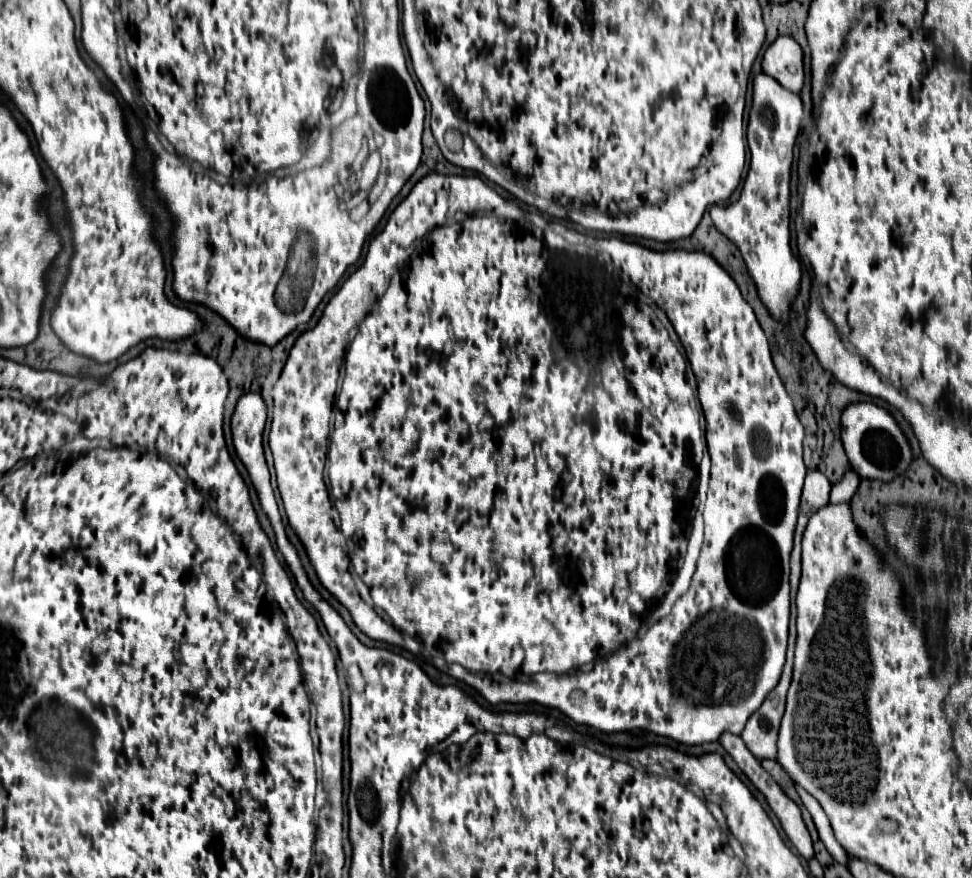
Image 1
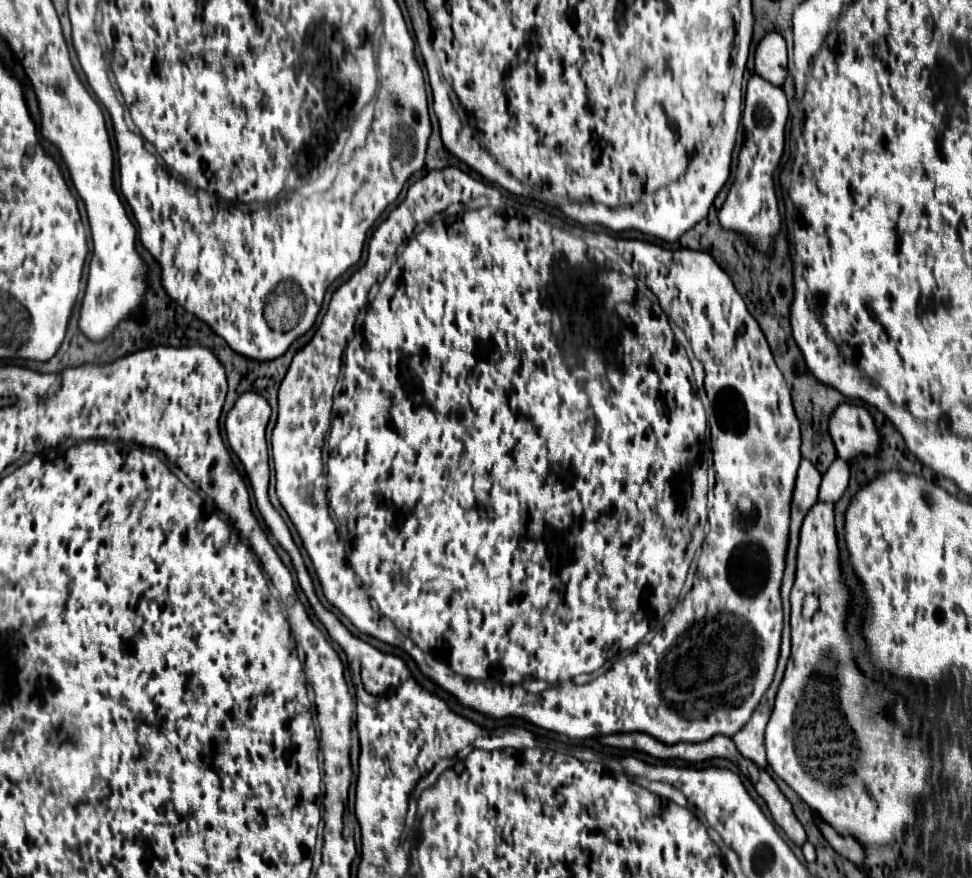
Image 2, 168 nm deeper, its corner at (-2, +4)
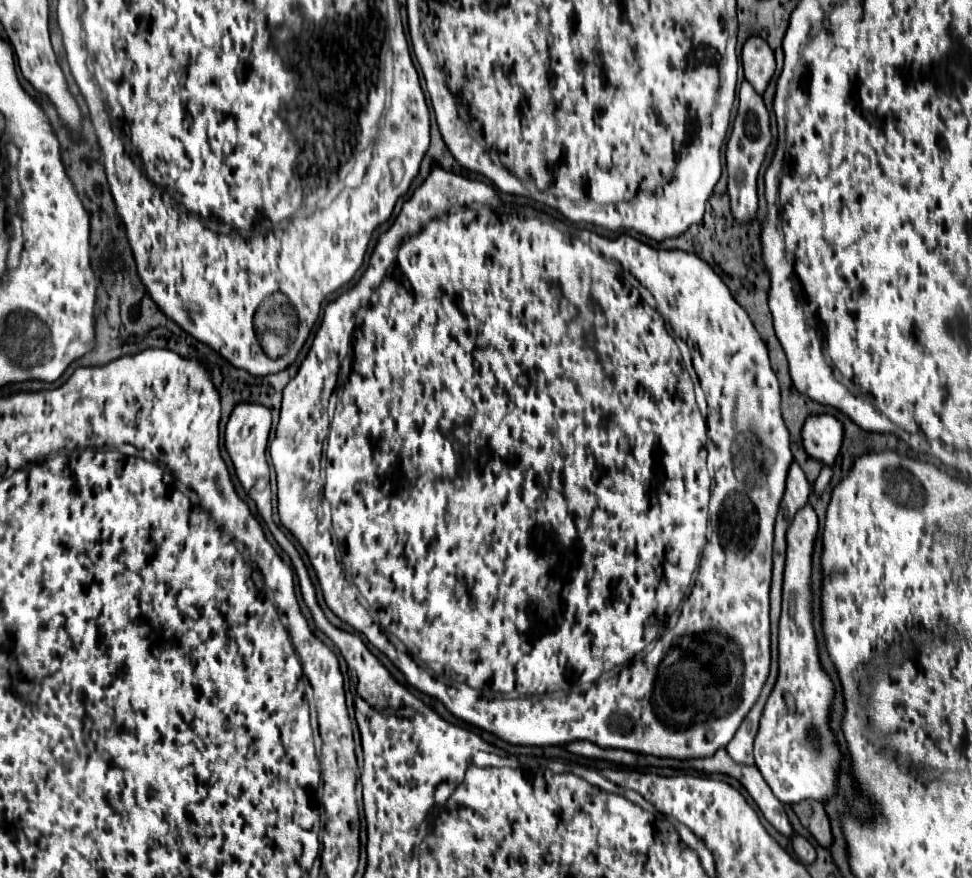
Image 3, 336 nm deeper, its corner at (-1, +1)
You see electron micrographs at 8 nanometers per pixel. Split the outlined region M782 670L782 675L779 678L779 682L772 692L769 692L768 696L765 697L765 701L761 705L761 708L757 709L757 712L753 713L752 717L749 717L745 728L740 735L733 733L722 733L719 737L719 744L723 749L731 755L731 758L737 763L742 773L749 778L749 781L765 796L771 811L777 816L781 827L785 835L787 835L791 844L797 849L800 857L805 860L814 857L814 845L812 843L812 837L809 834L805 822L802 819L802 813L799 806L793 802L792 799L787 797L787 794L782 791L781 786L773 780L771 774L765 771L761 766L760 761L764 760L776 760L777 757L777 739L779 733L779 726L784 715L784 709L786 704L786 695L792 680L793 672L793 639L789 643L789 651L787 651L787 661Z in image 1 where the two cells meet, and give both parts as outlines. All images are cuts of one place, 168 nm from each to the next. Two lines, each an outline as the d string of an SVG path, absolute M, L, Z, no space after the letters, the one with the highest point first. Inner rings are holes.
M793 639L789 643L787 661L782 670L779 682L772 692L765 697L765 701L757 712L749 717L745 728L740 734L746 748L759 762L764 760L776 760L777 739L779 726L784 715L786 695L792 680L793 672Z
M725 732L721 734L718 742L721 744L723 749L731 755L731 758L733 758L735 763L737 763L739 769L741 769L742 773L749 778L749 781L751 781L755 788L765 796L767 803L769 803L769 807L771 807L771 811L775 813L774 815L777 816L779 823L781 823L780 825L783 827L782 829L785 832L785 835L787 835L791 844L797 849L797 855L805 858L805 860L809 860L811 857L814 857L812 837L810 836L809 831L805 826L805 822L802 819L800 807L797 806L792 799L787 797L787 794L782 791L781 786L773 780L771 774L763 769L761 762L759 762L759 760L751 754L749 749L746 748L740 735Z

